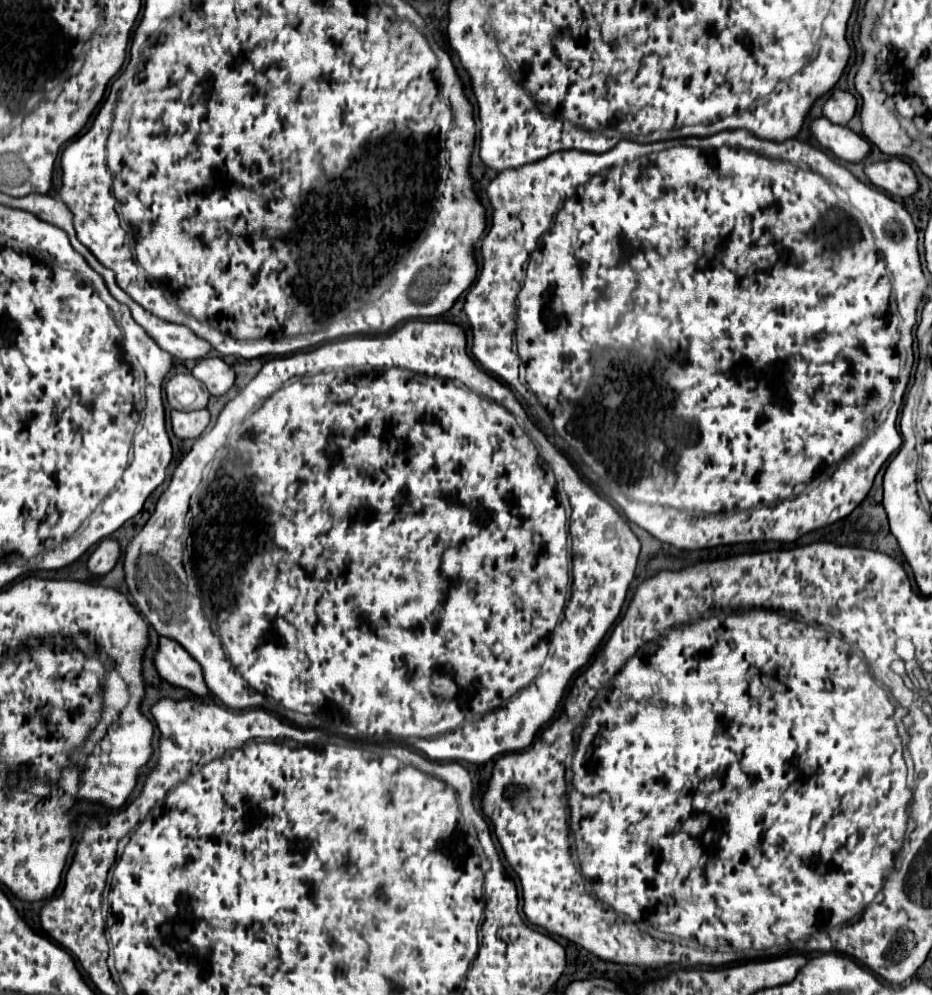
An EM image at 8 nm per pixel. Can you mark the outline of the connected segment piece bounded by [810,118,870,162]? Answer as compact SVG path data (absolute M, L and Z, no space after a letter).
M828 118L814 120L810 130L816 136L816 140L824 148L832 150L840 160L862 162L868 156L868 152L870 152L870 144L868 144L866 138L858 136L848 126L832 124Z

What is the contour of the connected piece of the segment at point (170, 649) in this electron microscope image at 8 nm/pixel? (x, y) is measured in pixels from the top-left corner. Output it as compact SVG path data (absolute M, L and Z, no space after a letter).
M160 638L160 648L156 652L156 664L158 664L158 674L164 680L168 680L172 686L186 688L200 698L210 696L200 664L196 664L194 658L186 654L186 650L180 650L176 642L168 638Z

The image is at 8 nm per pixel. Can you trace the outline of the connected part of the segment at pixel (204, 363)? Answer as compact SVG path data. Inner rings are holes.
M208 356L208 358L200 360L194 366L192 374L208 388L208 392L212 396L226 394L236 380L234 370L222 358L216 358L216 356Z

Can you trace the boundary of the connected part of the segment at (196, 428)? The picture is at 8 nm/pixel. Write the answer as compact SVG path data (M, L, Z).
M194 410L194 412L172 412L172 430L180 440L198 438L206 426L210 424L208 410Z

